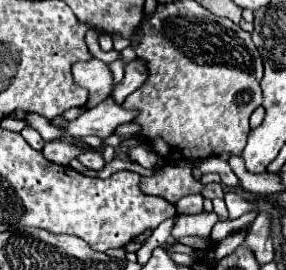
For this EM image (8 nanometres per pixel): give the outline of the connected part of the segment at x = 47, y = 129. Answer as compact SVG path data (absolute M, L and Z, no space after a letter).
M27 113L25 121L27 126L33 127L33 129L39 131L39 134L45 142L50 142L50 139L58 139L60 137L64 138L65 136L62 129L59 127L53 127L51 119L46 119L38 114Z

